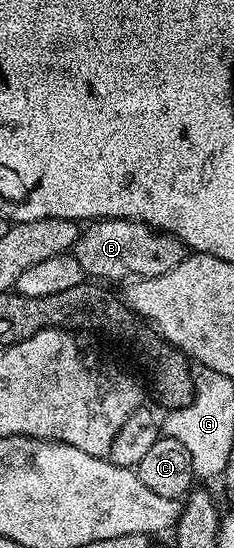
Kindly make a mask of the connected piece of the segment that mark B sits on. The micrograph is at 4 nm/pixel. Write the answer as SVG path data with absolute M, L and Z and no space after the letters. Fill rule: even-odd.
M102 218L88 223L71 252L90 279L106 283L163 276L187 257L185 243L174 234L158 232L143 222L128 222L126 218Z

